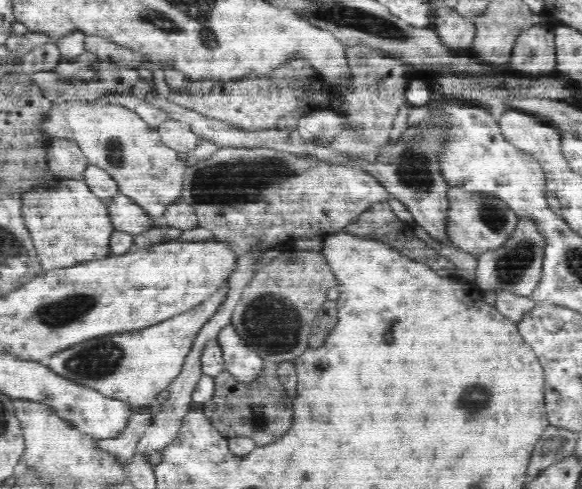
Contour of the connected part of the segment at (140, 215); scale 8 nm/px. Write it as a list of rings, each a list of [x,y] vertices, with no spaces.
[[[121,194],[105,201],[109,202],[107,205],[110,214],[113,214],[112,223],[117,230],[138,235],[155,228],[155,220],[152,215],[131,198]]]

